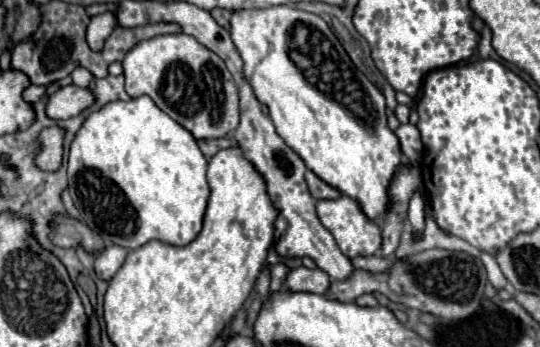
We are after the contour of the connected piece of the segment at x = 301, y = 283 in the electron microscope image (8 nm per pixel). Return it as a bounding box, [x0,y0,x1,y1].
[286,268,330,294]

